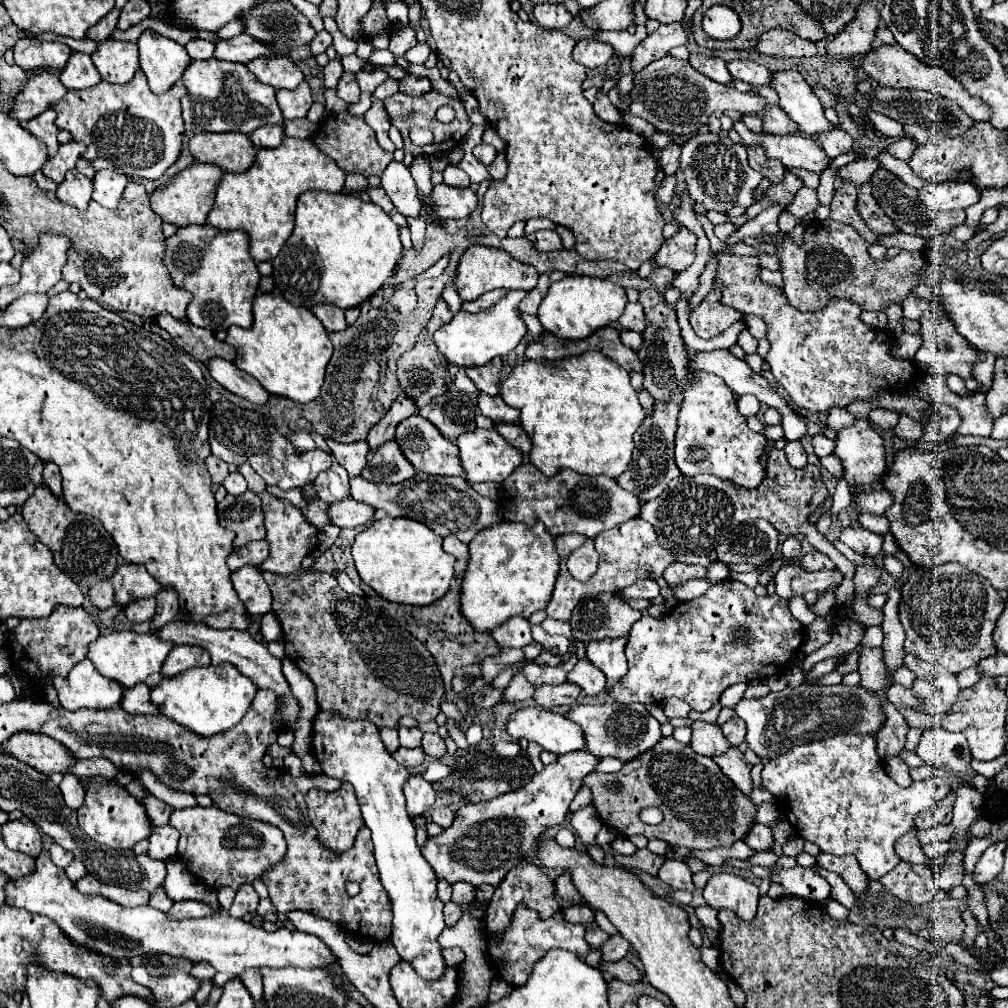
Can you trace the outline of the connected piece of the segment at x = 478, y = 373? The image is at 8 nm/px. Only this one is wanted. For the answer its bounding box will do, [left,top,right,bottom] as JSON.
[466,358,502,396]

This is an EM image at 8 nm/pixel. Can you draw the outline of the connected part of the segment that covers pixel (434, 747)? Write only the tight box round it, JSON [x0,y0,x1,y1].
[422,732,446,758]

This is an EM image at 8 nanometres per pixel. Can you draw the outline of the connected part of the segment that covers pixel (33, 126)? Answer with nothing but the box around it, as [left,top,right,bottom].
[26,108,58,156]

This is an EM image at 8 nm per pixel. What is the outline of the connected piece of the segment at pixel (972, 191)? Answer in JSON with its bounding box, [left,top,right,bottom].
[918,182,982,212]

